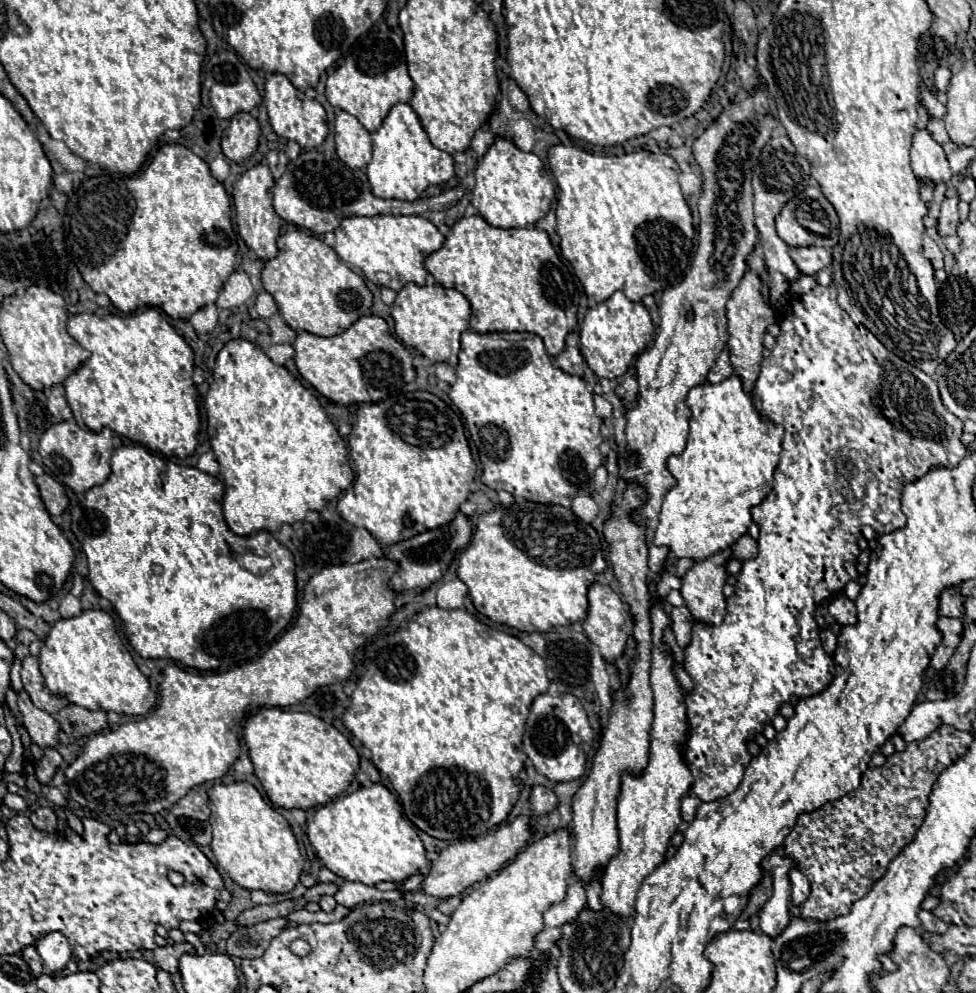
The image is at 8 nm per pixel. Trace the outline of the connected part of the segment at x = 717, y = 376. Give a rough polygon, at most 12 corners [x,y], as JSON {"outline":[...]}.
{"outline":[[724,349],[707,380],[717,384],[729,378],[733,368]]}

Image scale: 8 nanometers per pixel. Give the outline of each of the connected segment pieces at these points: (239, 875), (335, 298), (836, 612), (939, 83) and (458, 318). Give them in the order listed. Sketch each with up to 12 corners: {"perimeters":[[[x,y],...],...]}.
{"perimeters":[[[249,782],[209,792],[211,850],[247,890],[287,894],[303,858]],[[277,240],[261,282],[293,330],[335,336],[371,310],[325,242]],[[845,594],[829,602],[841,626],[857,622],[855,604]],[[938,67],[934,74],[934,86],[946,92],[952,73]],[[405,284],[395,334],[431,362],[457,366],[471,304],[439,284]]]}

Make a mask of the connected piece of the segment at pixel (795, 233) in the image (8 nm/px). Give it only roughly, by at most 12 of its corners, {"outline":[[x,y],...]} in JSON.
{"outline":[[817,186],[775,218],[789,246],[839,240],[839,218]]}

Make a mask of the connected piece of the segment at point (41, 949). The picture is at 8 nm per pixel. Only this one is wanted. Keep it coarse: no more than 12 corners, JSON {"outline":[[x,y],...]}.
{"outline":[[61,932],[37,940],[45,970],[59,972],[71,958]]}

